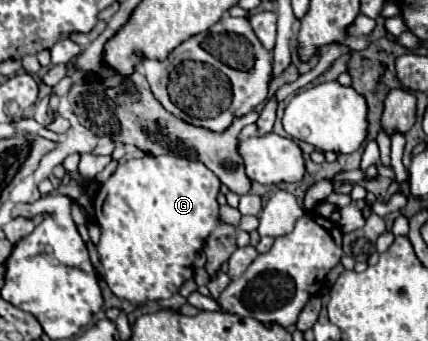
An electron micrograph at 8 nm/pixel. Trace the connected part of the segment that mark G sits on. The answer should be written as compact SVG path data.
M147 154L139 160L127 160L119 164L115 174L101 184L95 196L95 216L101 228L97 250L105 280L115 296L133 304L145 304L147 300L171 298L179 292L181 284L193 276L193 260L219 220L219 188L219 178L205 164L189 162L171 154Z

